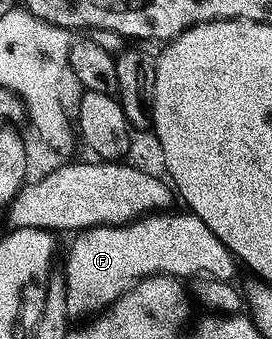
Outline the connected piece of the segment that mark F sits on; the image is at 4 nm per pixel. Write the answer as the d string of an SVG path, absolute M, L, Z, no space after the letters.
M155 213L124 227L98 227L81 231L72 243L72 252L68 255L68 272L63 272L66 283L67 308L72 321L88 321L113 307L123 295L134 290L144 279L152 279L155 275L169 275L171 279L181 281L216 280L232 283L236 278L238 260L204 222L191 213L172 215L173 213Z

